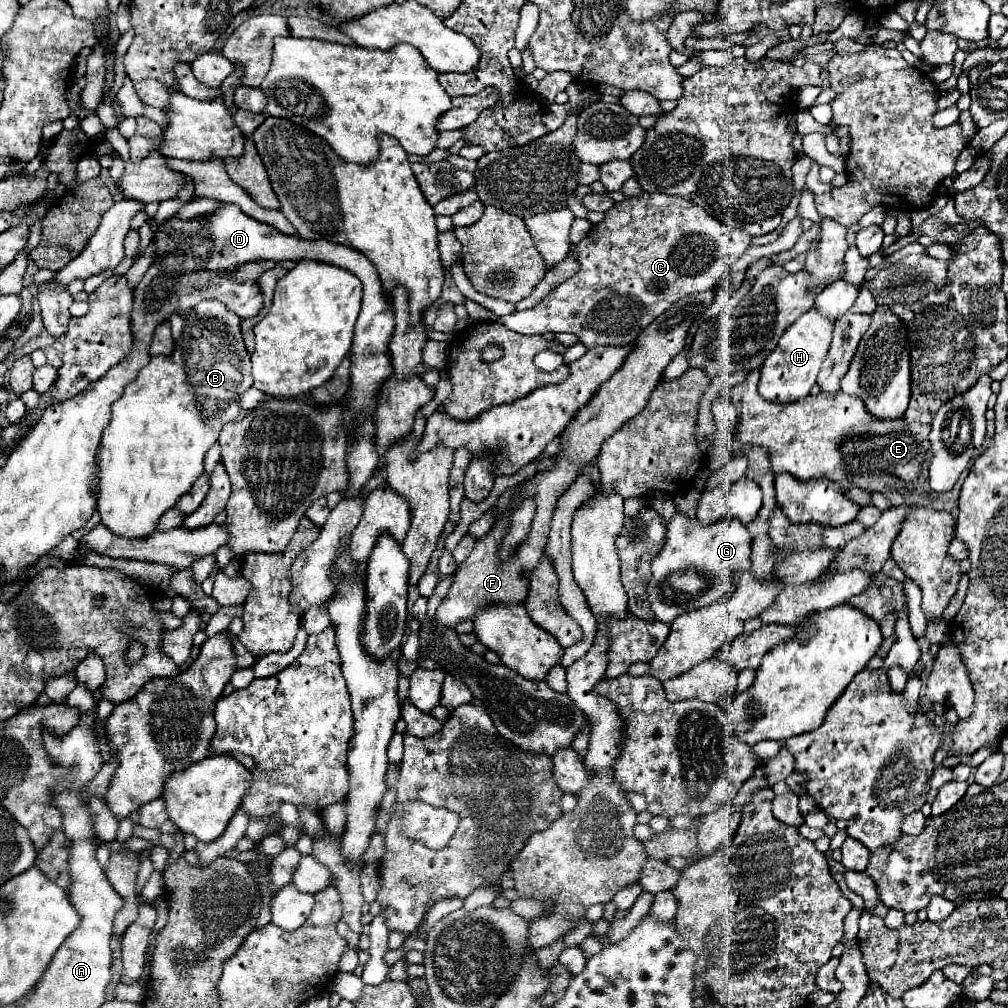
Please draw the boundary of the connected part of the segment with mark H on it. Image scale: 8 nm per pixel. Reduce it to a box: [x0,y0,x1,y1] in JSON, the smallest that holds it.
[759,308,835,404]

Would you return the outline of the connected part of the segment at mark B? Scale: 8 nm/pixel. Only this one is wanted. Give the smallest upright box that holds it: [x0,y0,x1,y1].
[93,300,253,538]

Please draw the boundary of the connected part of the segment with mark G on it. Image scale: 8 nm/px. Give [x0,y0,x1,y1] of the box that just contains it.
[647,512,751,624]

